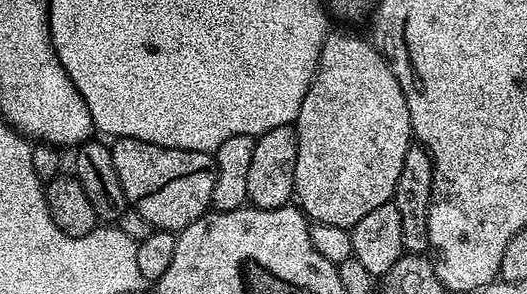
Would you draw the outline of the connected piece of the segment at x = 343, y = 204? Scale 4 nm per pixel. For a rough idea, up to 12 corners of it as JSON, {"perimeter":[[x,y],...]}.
{"perimeter":[[330,33],[293,188],[349,230],[393,201],[413,129],[372,41]]}

